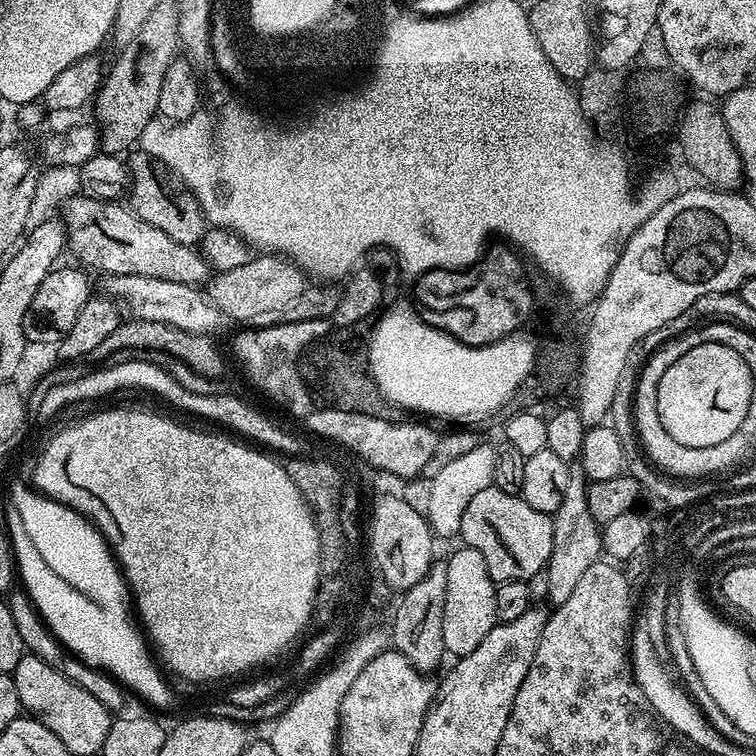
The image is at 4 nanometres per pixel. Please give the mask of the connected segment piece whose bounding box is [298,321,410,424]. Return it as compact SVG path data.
M359 321L352 328L352 346L346 336L345 327L337 327L329 331L327 336L317 340L310 348L305 348L299 359L299 372L305 385L315 395L320 395L325 405L338 410L357 411L358 414L373 415L374 418L385 419L390 423L402 423L409 419L408 409L398 405L384 404L380 396L376 396L375 381L364 376L364 324Z

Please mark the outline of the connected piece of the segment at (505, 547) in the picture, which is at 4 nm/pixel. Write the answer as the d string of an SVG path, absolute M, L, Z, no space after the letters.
M495 486L478 490L462 514L462 526L459 539L469 548L478 550L486 558L486 570L497 584L511 580L528 580L534 574L545 571L548 567L550 550L554 546L552 516L547 512L534 510L524 497L506 494Z

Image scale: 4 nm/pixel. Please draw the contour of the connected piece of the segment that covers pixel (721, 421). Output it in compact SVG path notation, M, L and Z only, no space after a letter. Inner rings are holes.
M710 344L697 346L690 350L666 374L662 374L662 382L658 382L658 414L662 418L662 426L670 430L670 438L678 438L682 446L718 446L742 426L742 418L746 418L746 410L750 406L750 394L754 391L754 373L750 366L740 357L737 351L729 346Z

